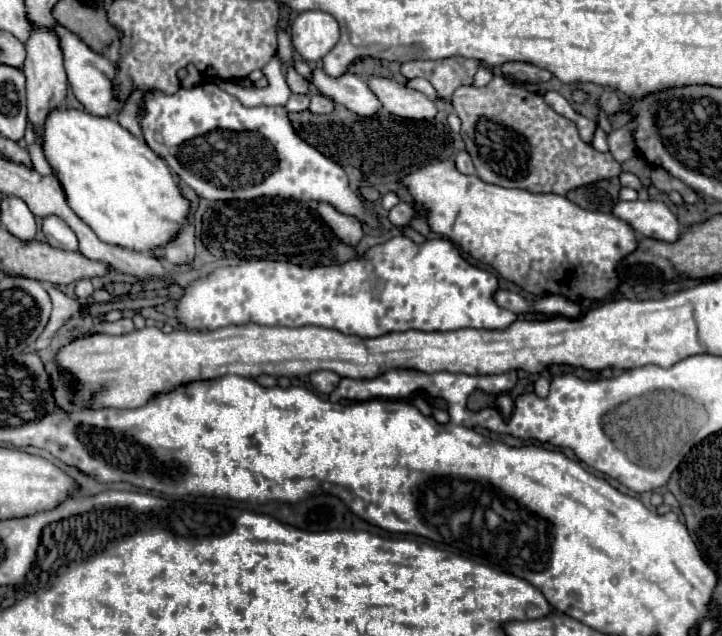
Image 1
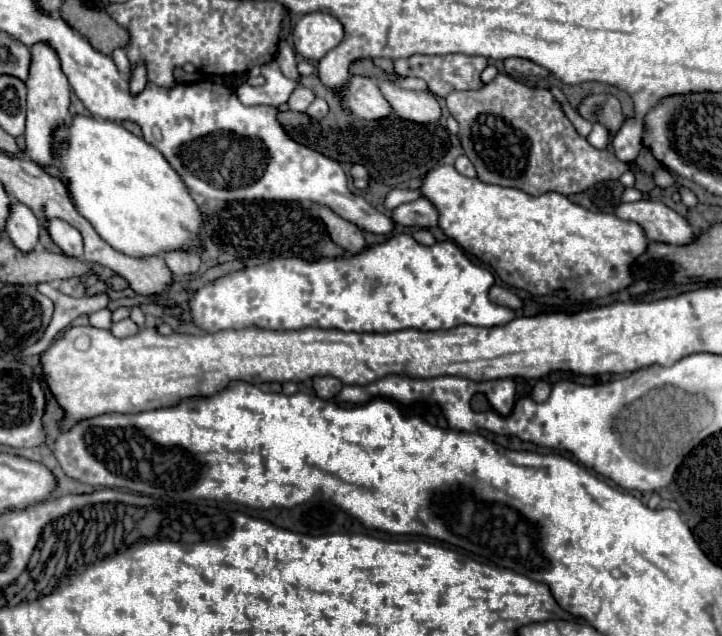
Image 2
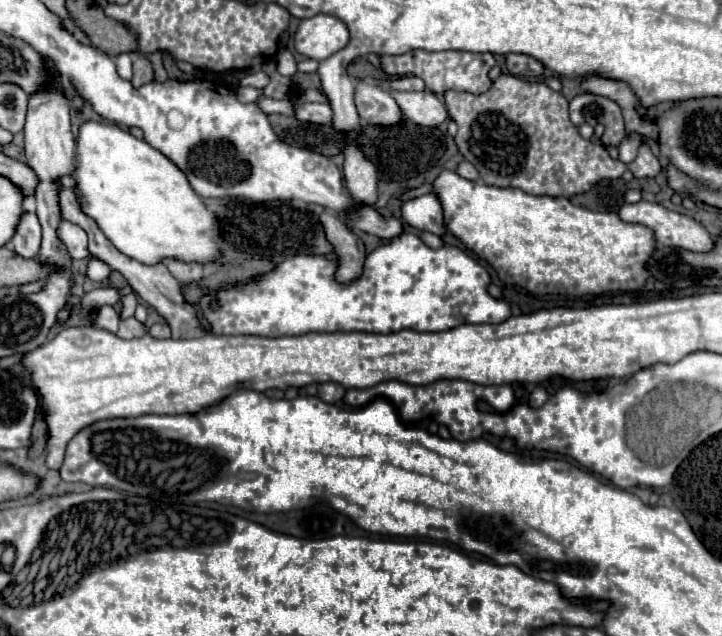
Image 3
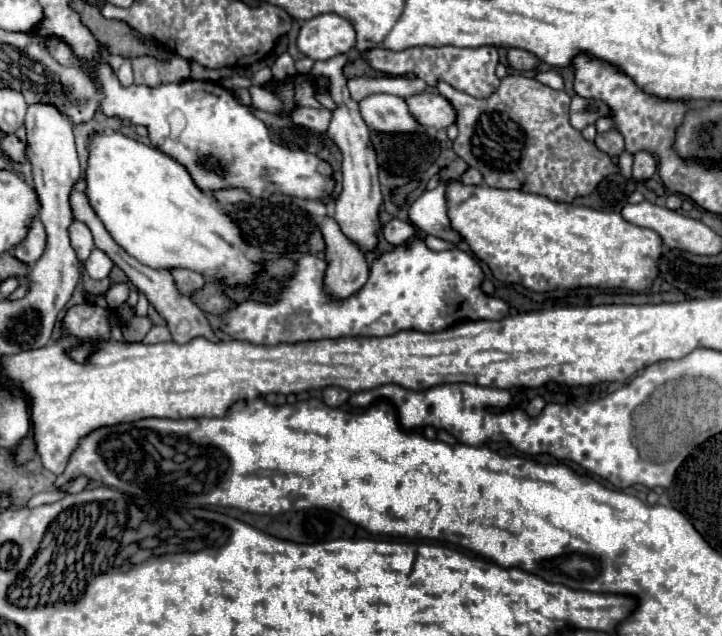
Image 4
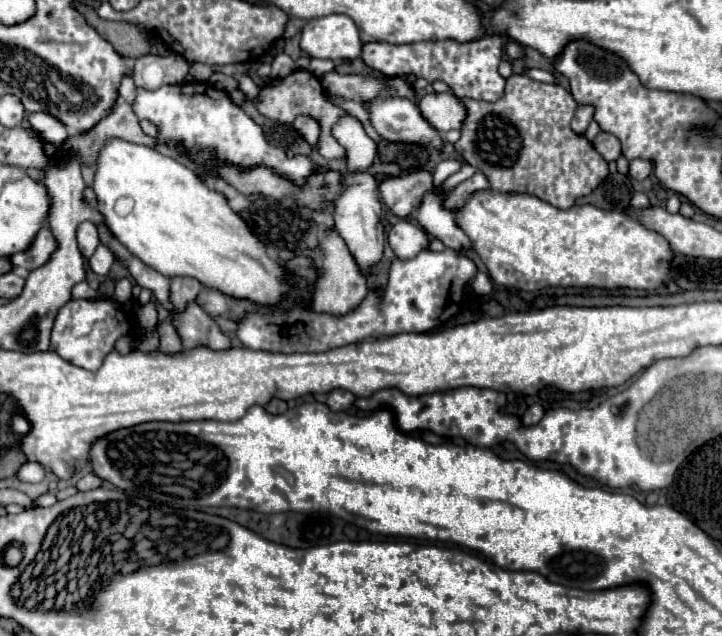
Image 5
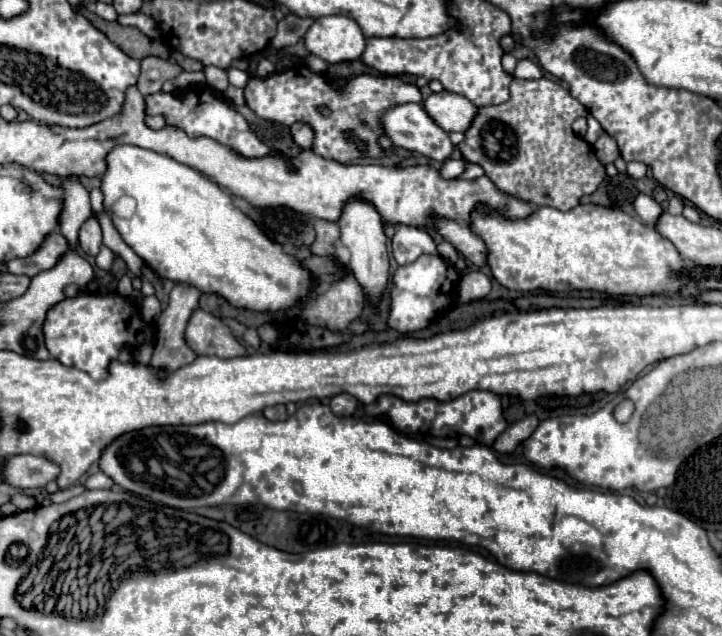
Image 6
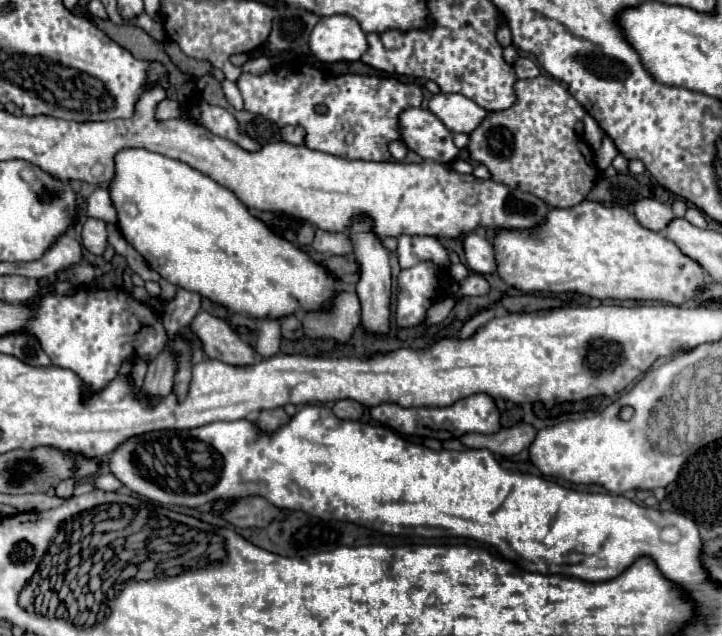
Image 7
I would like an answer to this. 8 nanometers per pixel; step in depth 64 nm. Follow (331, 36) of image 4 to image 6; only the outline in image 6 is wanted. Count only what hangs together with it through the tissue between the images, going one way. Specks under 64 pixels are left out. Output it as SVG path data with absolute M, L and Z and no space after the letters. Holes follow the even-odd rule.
M332 14L314 20L308 34L304 36L304 46L310 54L336 64L358 60L366 48L366 38L360 32L356 20Z

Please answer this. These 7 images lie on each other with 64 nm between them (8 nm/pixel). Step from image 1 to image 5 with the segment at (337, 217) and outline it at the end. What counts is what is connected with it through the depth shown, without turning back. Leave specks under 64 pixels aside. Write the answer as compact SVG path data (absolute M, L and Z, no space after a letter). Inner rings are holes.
M334 230L324 232L324 236L320 240L320 248L324 252L324 260L322 260L324 272L318 278L318 288L314 294L312 308L316 308L316 312L332 312L332 316L344 316L344 312L352 312L352 308L358 308L362 304L364 296L368 294L366 278L358 272L358 266L356 266L354 258L350 256L344 240L338 236L338 232L334 232Z

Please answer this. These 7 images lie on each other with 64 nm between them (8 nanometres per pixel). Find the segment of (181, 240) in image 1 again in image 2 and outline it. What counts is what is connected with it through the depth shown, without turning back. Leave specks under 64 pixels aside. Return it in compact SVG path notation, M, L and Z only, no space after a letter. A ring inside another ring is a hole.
M166 252L166 266L174 276L192 276L198 274L202 262L196 252Z

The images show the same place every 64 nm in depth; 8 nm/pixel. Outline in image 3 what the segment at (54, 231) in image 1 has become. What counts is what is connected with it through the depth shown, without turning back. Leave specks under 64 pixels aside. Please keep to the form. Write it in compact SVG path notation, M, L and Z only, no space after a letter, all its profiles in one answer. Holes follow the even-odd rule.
M64 220L58 228L58 236L66 244L66 248L68 248L70 256L74 260L82 260L82 258L90 256L90 252L88 252L88 234L78 224L72 224L72 222Z

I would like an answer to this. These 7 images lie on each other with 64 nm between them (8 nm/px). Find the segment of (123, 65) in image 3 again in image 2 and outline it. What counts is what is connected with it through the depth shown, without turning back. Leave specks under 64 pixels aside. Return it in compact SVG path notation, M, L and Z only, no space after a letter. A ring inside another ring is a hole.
M122 48L114 50L114 54L112 54L112 60L114 60L116 68L120 70L120 74L124 74L126 78L130 78L130 74L132 74L132 64L130 64L130 60L128 60L128 56L126 56L126 52L124 52Z

